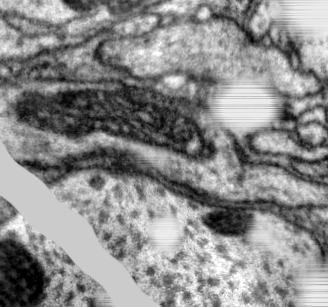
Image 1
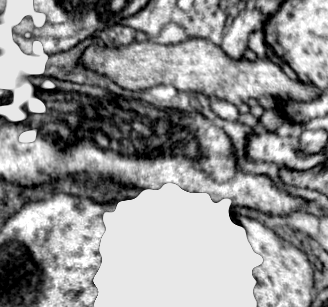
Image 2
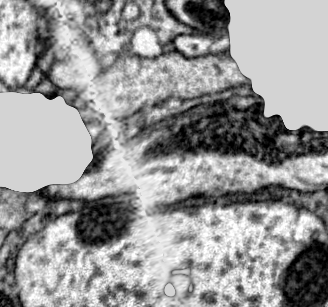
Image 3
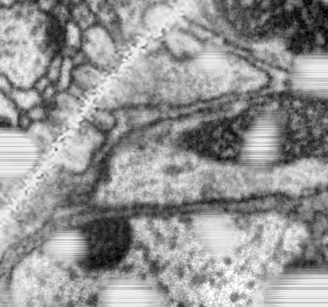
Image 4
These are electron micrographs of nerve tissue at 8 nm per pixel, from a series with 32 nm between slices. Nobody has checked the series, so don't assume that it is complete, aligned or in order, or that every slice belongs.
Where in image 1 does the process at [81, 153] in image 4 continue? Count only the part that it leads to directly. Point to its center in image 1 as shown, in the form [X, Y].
[267, 141]

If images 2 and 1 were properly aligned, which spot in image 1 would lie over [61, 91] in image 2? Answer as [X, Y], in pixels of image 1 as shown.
[69, 92]

